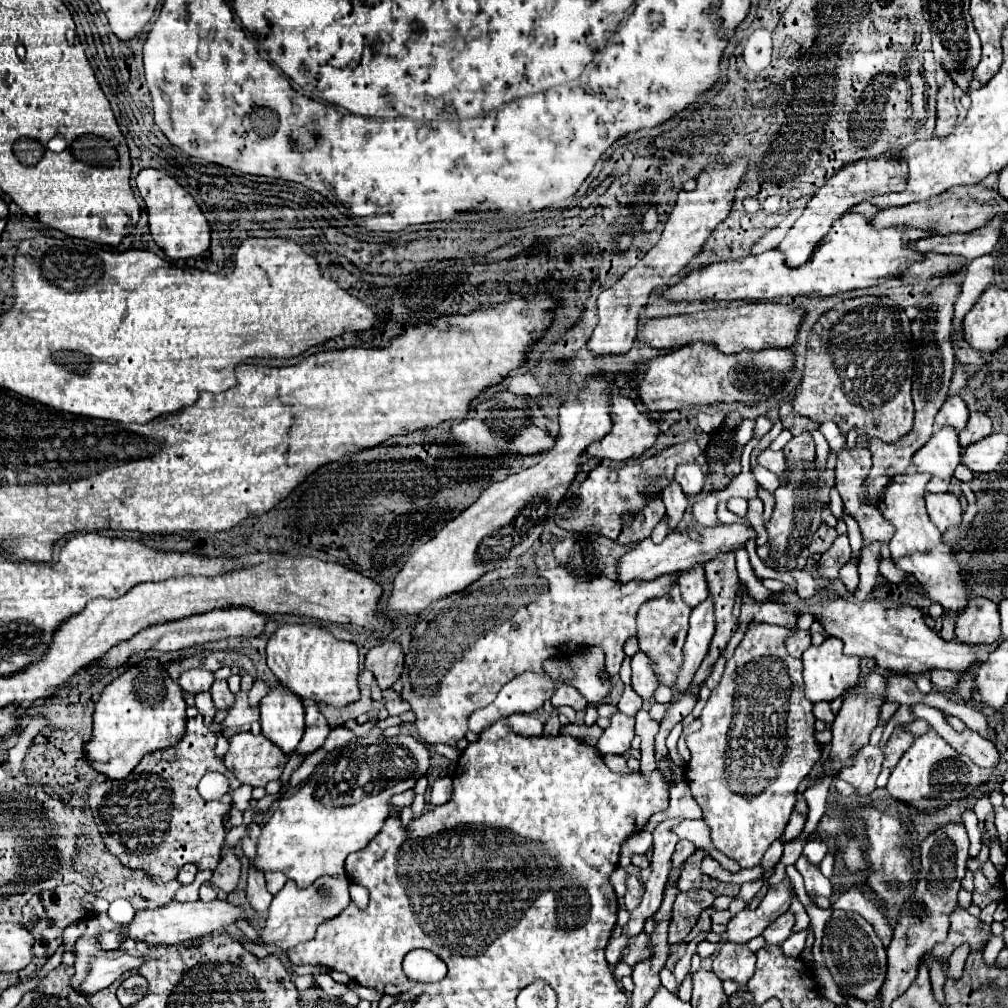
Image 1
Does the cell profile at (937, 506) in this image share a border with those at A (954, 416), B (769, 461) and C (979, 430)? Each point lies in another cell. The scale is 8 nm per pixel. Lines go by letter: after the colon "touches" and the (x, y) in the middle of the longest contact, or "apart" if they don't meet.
A: apart
B: apart
C: apart

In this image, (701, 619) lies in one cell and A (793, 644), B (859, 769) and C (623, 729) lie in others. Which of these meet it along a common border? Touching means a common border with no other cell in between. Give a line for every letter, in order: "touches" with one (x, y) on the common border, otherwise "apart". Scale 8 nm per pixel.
A: apart
B: apart
C: apart

